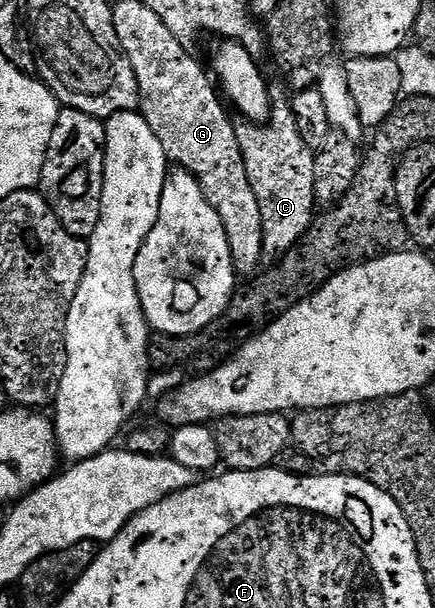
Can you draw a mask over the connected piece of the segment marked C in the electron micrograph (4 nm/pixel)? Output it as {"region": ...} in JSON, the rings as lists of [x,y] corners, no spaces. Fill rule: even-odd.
{"region":[[[275,86],[270,89],[270,94],[274,103],[269,126],[239,122],[235,124],[235,133],[241,146],[245,170],[249,174],[249,186],[253,186],[257,206],[261,206],[263,255],[282,258],[306,234],[317,212],[313,190],[315,152],[305,146],[290,103],[286,99],[279,100],[283,96],[282,90]]]}

